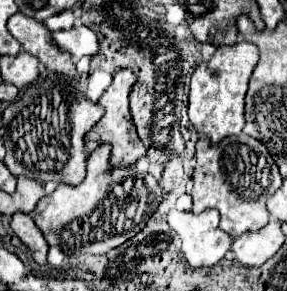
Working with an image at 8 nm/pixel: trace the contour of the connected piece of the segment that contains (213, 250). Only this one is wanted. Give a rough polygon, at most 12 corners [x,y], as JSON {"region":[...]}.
{"region":[[216,209],[172,211],[168,225],[182,239],[192,267],[224,259],[234,239]]}

